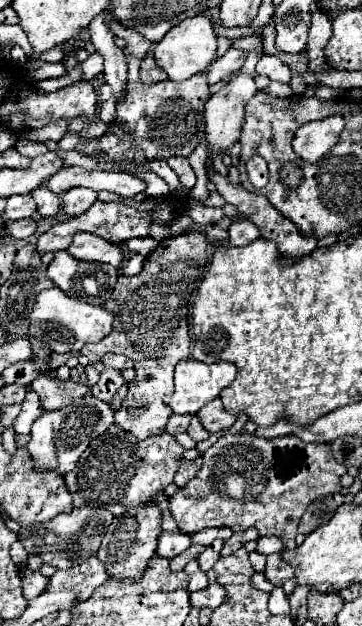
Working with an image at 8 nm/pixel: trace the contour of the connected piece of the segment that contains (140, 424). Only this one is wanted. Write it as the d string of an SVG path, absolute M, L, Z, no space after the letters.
M189 229L181 237L163 239L157 245L157 249L147 255L143 271L139 275L135 275L135 277L121 275L117 279L117 285L115 285L111 299L103 305L107 311L115 313L115 327L113 327L111 335L105 337L97 345L89 345L89 347L81 349L81 355L85 355L91 363L99 361L107 351L109 353L121 353L121 355L133 359L133 363L135 363L133 367L135 367L137 377L131 383L131 389L129 389L125 401L115 411L115 423L121 429L135 435L137 439L147 439L147 437L163 433L167 419L171 417L171 411L165 405L163 397L173 393L173 369L175 369L175 365L189 357L191 339L189 339L189 325L187 325L187 303L191 299L195 283L199 279L203 279L205 267L207 267L207 239L203 237L201 231Z

